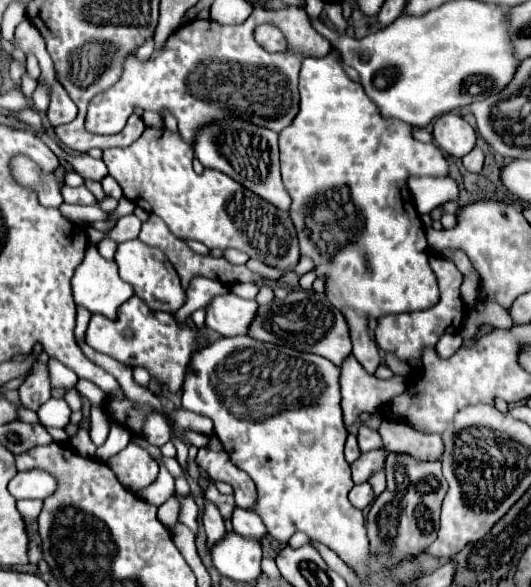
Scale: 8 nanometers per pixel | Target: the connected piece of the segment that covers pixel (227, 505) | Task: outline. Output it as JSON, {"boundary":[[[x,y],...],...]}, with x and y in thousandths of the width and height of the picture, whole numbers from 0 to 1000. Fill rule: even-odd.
{"boundary":[[[394,818],[394,831],[390,831],[390,838],[386,838],[386,848],[390,848],[394,855],[401,855],[401,859],[412,865],[412,872],[416,872],[420,882],[435,882],[439,865],[443,865],[439,845],[424,845],[424,842],[409,838],[409,831],[401,828],[397,818]]]}

